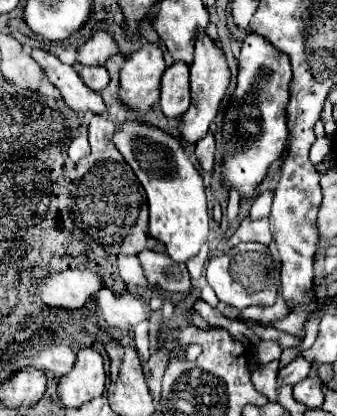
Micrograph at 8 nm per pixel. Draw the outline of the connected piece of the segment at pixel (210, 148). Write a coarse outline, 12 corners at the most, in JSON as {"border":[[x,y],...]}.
{"border":[[214,135],[196,143],[196,159],[204,171],[214,167]]}

